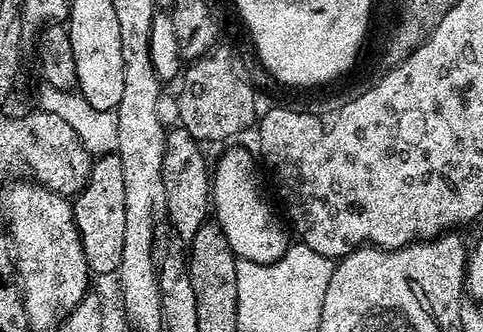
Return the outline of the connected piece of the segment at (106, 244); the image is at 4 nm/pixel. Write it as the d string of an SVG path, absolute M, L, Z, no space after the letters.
M117 153L102 154L94 161L87 184L73 202L73 219L90 271L116 275L123 260L123 235L127 232L127 204L123 200L123 164Z

